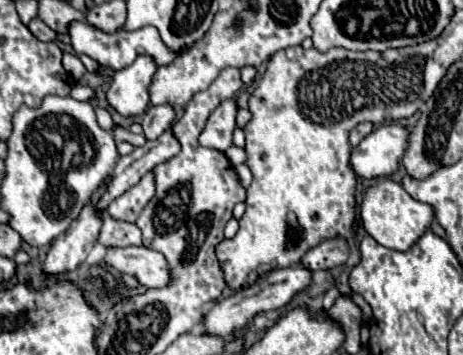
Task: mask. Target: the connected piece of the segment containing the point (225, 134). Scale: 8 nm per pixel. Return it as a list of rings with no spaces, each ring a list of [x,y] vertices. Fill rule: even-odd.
[[[225,99],[209,117],[199,141],[205,147],[227,151],[231,143],[231,135],[235,129],[235,115],[237,115],[237,101]]]

